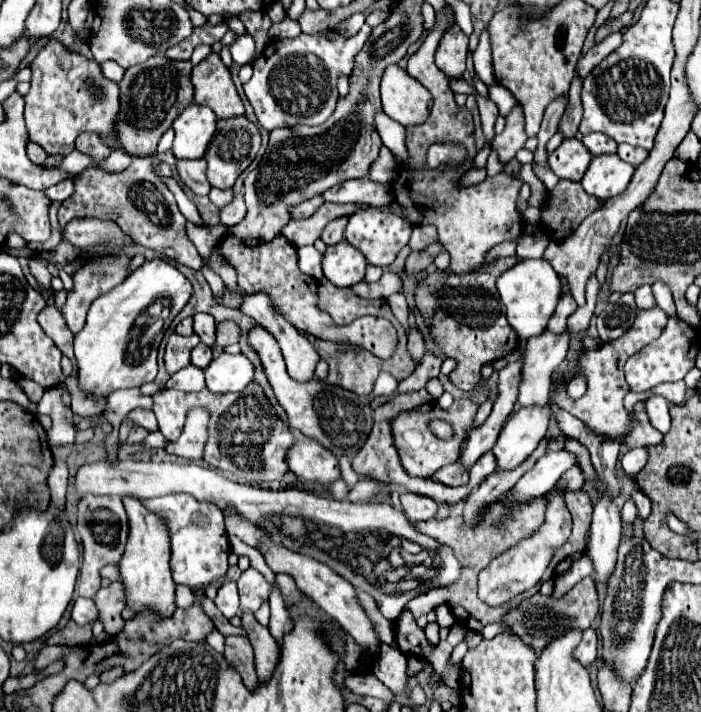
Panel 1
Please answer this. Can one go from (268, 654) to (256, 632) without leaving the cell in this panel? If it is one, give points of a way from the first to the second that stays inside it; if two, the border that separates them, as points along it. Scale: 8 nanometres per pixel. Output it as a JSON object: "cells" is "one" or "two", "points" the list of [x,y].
{"cells":"one","points":[[266,642]]}

